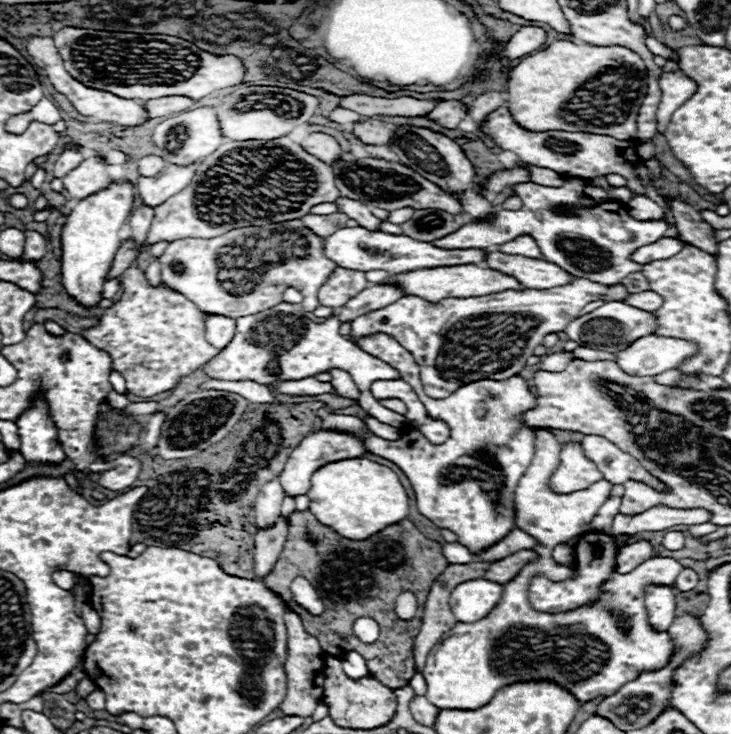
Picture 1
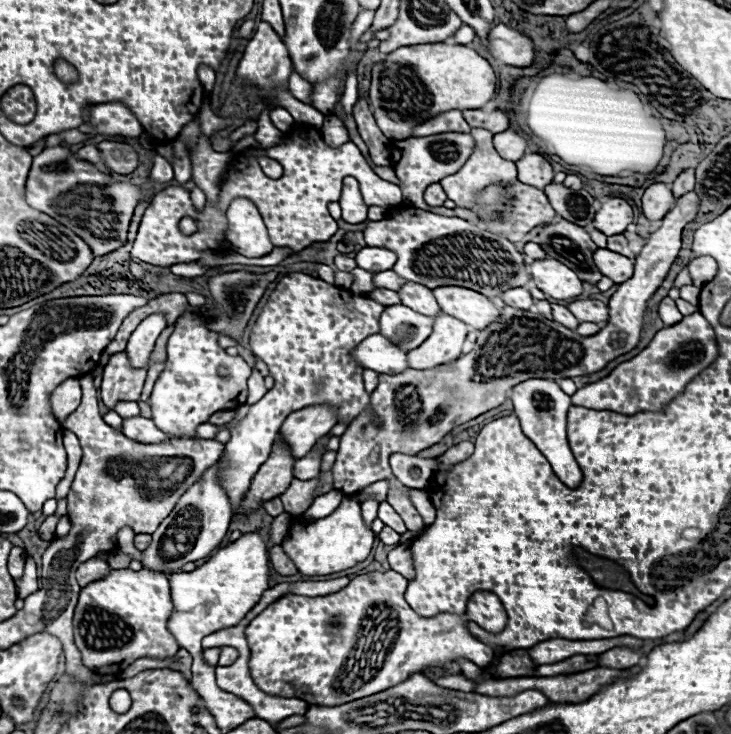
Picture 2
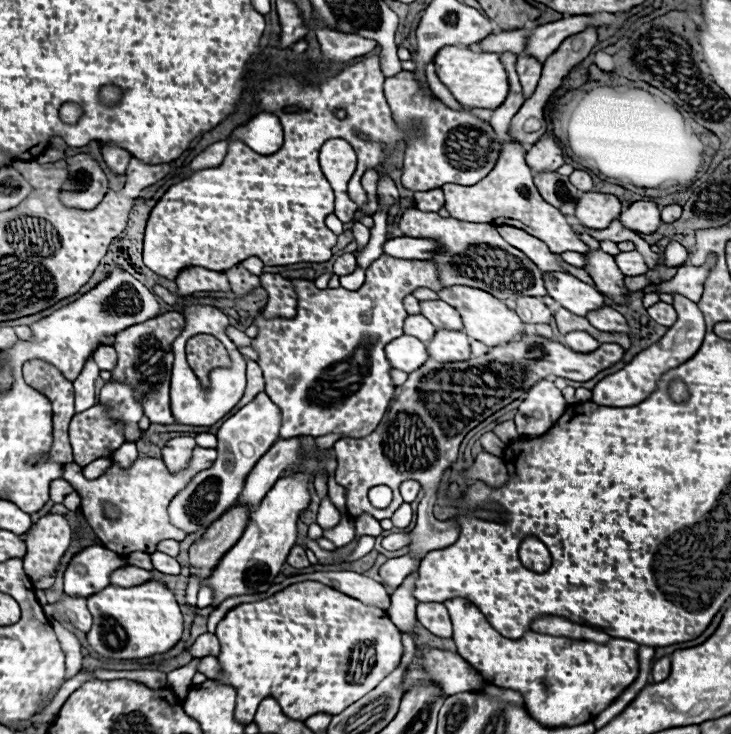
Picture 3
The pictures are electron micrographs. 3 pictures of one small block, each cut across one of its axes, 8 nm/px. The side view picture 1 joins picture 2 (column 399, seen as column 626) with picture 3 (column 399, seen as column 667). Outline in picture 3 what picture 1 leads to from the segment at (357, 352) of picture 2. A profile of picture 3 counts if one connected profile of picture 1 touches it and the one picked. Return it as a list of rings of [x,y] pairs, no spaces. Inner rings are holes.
[[[408,334],[394,338],[390,344],[386,344],[384,352],[386,352],[386,358],[392,368],[408,372],[408,374],[414,372],[416,368],[420,368],[428,360],[424,342],[416,340],[414,336],[408,336]]]

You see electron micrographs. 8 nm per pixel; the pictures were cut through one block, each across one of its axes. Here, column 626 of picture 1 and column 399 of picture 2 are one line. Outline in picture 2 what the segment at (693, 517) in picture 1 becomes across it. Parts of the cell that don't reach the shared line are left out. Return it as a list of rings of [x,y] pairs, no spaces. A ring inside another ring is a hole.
[[[380,502],[380,508],[378,508],[378,518],[380,518],[386,526],[394,528],[396,532],[400,532],[400,534],[404,534],[404,532],[406,532],[406,526],[404,526],[402,518],[394,512],[394,508],[392,508],[388,502]]]

